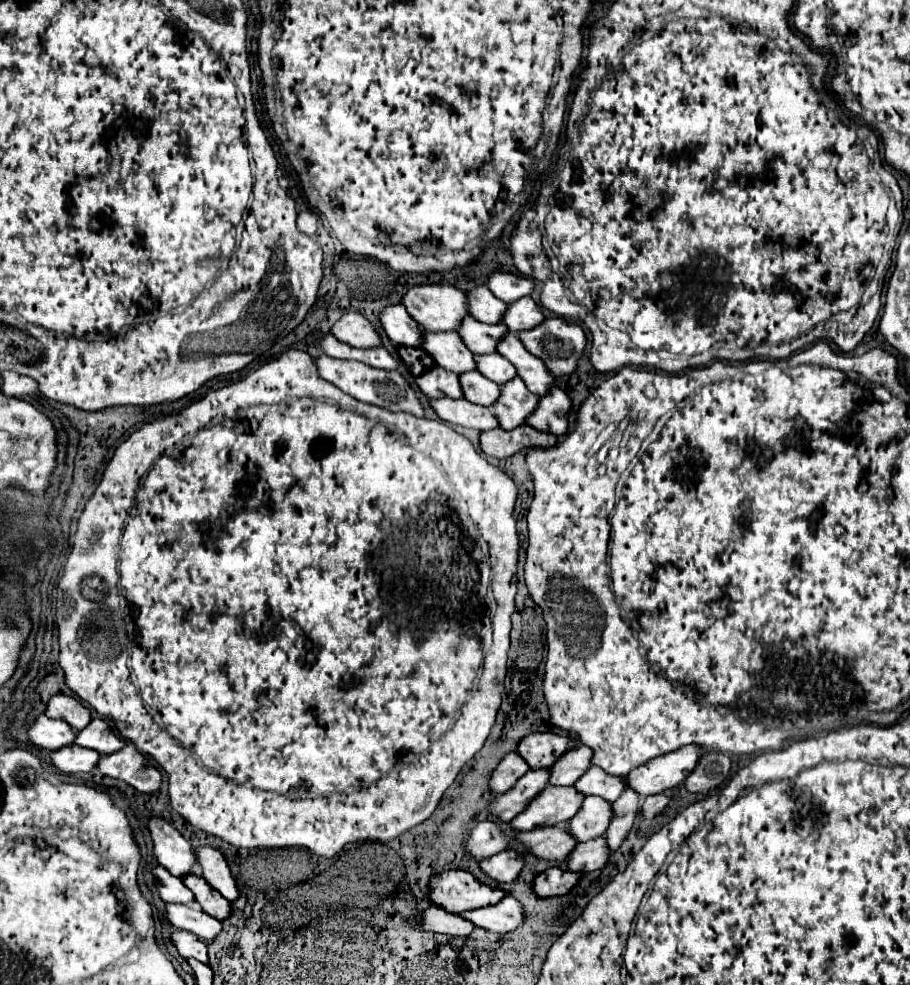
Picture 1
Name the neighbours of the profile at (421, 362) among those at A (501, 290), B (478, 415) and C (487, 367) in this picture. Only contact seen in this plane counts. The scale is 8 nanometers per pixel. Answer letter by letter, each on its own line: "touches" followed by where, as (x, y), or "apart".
A: apart
B: apart
C: apart

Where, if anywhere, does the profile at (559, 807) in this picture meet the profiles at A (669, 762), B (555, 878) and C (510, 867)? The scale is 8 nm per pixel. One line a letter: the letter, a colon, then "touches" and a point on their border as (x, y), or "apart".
A: apart
B: apart
C: apart

